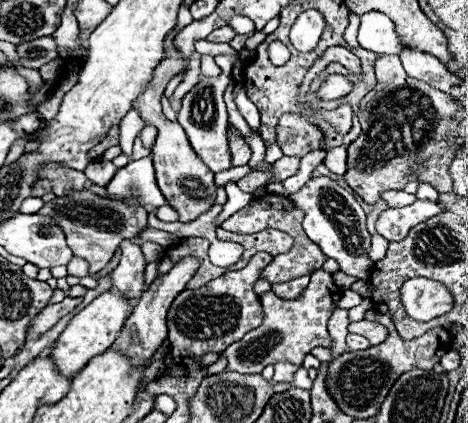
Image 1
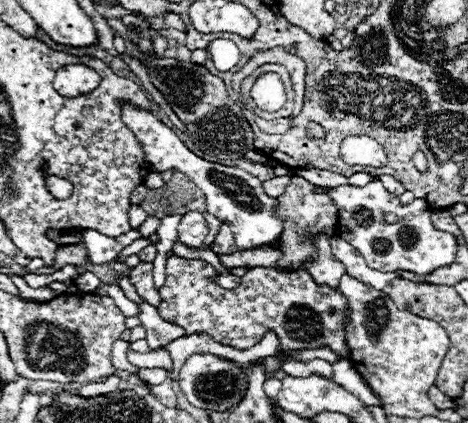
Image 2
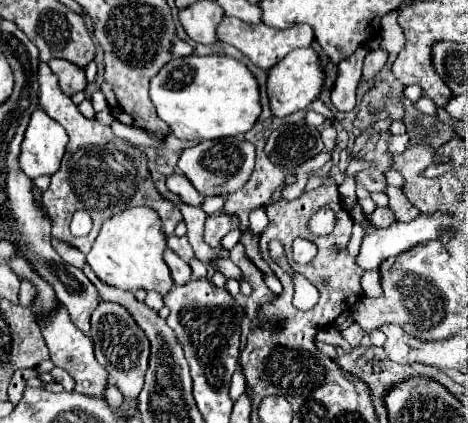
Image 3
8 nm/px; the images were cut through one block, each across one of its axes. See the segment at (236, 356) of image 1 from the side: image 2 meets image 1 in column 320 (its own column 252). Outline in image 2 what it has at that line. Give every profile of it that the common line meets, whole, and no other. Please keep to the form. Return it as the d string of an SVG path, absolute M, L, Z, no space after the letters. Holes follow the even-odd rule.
M172 256L166 262L166 284L160 290L158 313L166 322L184 328L186 336L208 334L214 342L246 350L258 344L264 332L274 330L282 340L282 350L304 350L330 346L338 356L350 360L344 320L348 298L330 286L320 286L306 270L294 274L252 268L234 290L224 290L210 282L216 270L204 260L188 260Z

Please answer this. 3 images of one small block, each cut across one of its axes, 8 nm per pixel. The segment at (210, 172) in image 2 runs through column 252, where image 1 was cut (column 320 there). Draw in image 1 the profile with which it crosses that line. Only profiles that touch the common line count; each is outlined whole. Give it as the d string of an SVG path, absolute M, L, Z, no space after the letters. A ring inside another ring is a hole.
M314 176L304 184L302 190L292 194L290 198L294 206L300 206L300 210L306 212L302 226L308 238L316 242L328 258L334 258L344 274L362 280L368 278L368 274L374 270L374 262L368 258L372 236L366 230L366 214L362 206L354 200L354 196L338 186L338 182L326 176Z

